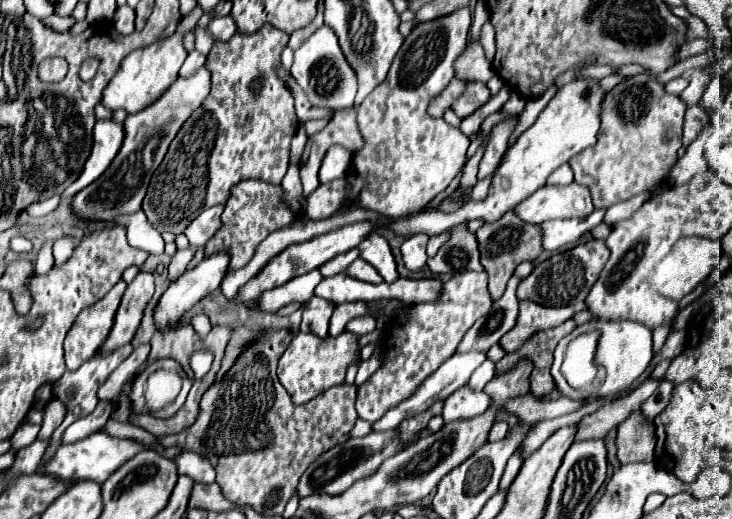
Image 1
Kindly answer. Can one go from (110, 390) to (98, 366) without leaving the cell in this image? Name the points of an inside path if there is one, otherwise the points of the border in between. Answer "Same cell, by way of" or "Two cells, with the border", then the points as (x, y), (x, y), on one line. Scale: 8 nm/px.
Two cells, with the border (100, 401), (97, 397), (99, 387), (131, 355), (134, 349)

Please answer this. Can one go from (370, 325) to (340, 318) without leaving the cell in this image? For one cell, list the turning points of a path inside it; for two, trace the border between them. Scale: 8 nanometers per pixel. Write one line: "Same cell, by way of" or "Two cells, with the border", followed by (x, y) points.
Two cells, with the border (345, 331), (347, 323), (349, 323), (349, 321), (351, 321), (352, 319), (363, 316), (371, 316), (374, 314)

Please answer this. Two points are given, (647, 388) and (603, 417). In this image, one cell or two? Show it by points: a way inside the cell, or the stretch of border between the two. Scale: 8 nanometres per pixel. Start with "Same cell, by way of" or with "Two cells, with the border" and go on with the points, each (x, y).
Same cell, by way of (625, 404)

